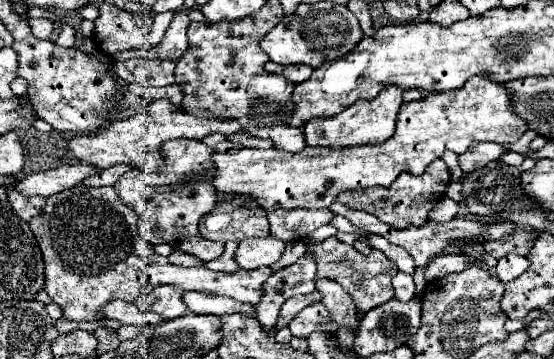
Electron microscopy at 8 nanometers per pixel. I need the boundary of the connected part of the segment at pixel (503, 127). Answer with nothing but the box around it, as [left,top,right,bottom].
[206,77,528,211]

